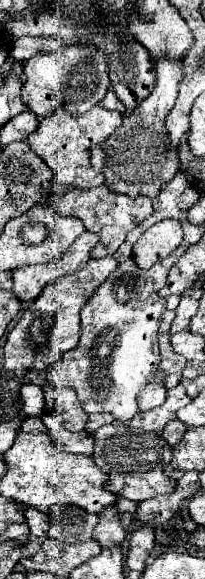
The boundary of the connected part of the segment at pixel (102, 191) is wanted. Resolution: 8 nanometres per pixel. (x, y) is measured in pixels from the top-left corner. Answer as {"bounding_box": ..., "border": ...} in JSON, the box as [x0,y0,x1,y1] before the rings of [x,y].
{"bounding_box":[50,185,152,257],"border":[[[100,185],[94,189],[70,189],[70,191],[66,191],[66,195],[56,193],[50,203],[54,205],[54,209],[58,213],[62,213],[66,217],[82,219],[86,231],[100,235],[100,245],[96,245],[92,249],[92,257],[112,255],[126,239],[126,233],[132,231],[134,227],[138,227],[152,213],[152,199],[148,199],[148,197],[132,199],[126,195],[118,195],[118,193],[112,193],[106,185]]]}

